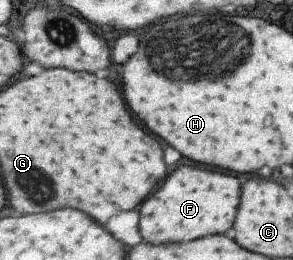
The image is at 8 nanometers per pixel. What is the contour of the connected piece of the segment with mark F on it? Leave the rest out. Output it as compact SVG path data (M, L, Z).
M184 165L174 171L163 187L142 204L140 228L146 241L190 241L196 237L224 233L237 217L240 183L236 177L208 171L198 165Z

